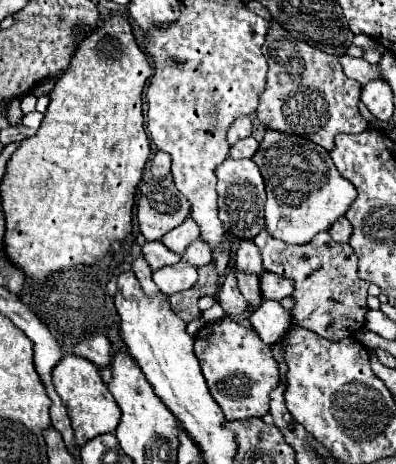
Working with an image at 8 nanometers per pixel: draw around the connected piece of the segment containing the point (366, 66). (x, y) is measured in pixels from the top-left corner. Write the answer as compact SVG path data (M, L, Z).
M342 55L342 57L338 57L338 59L340 59L340 65L344 67L346 77L356 79L356 81L360 81L362 85L366 85L368 81L372 81L372 79L378 79L378 77L380 77L378 67L376 67L376 65L370 65L370 63L368 63L368 61L364 61L362 57Z

